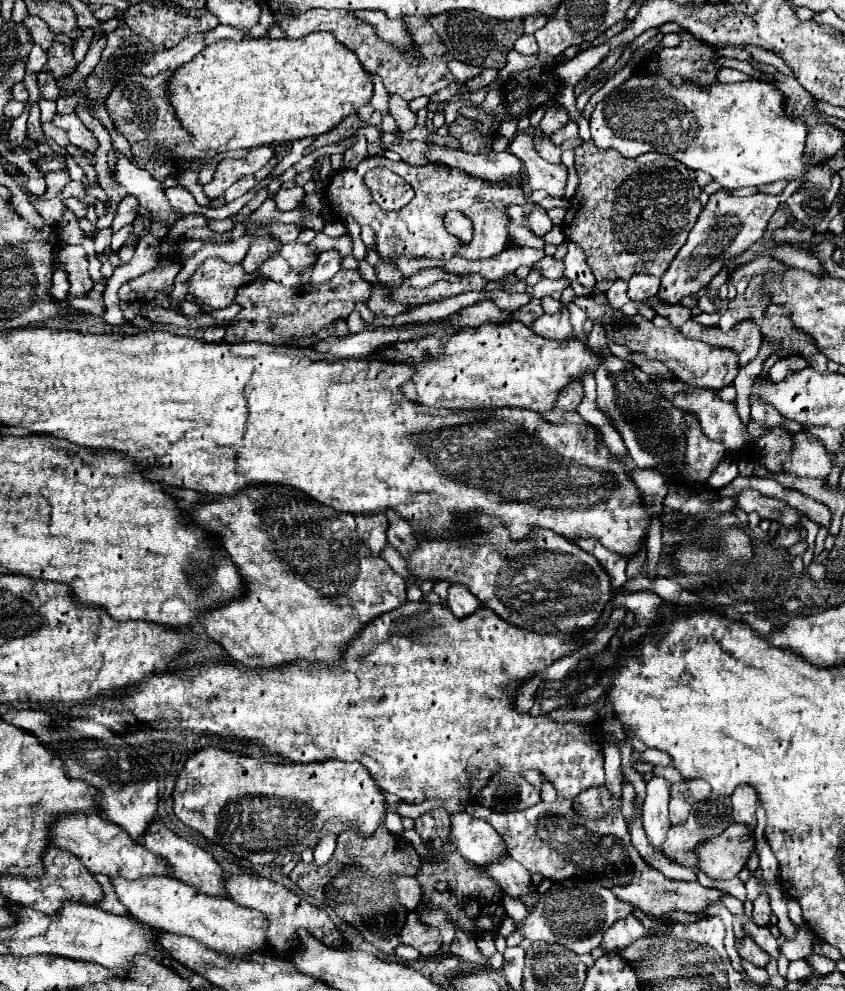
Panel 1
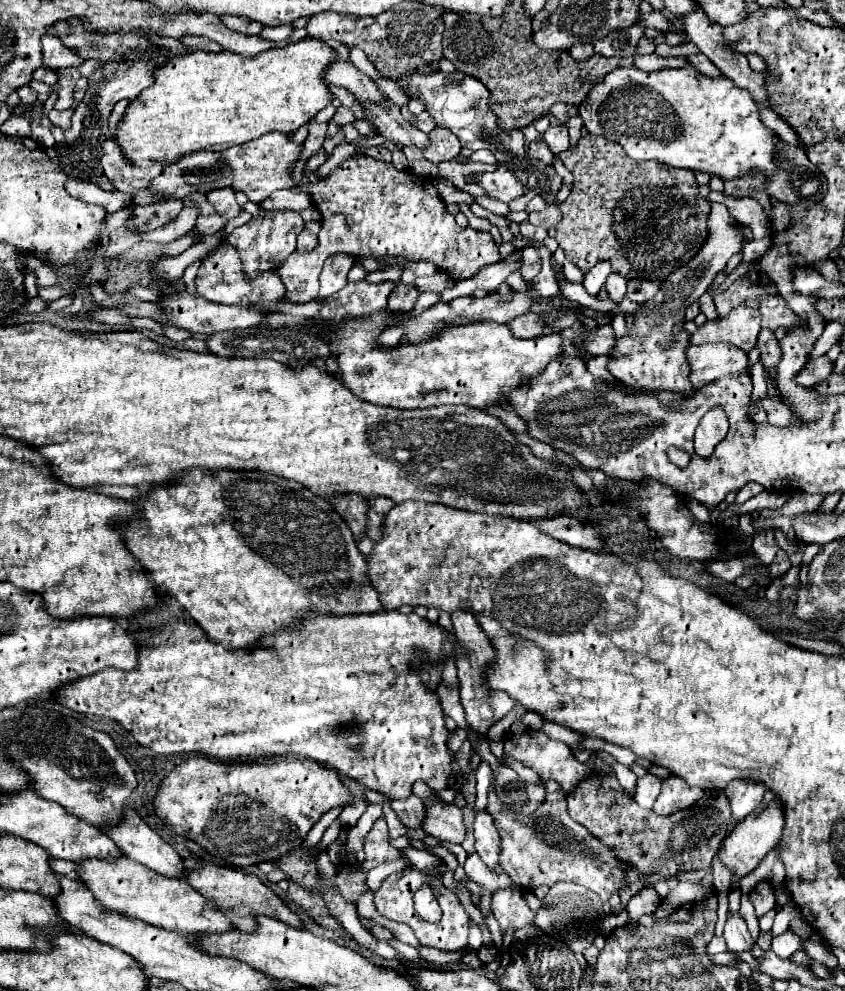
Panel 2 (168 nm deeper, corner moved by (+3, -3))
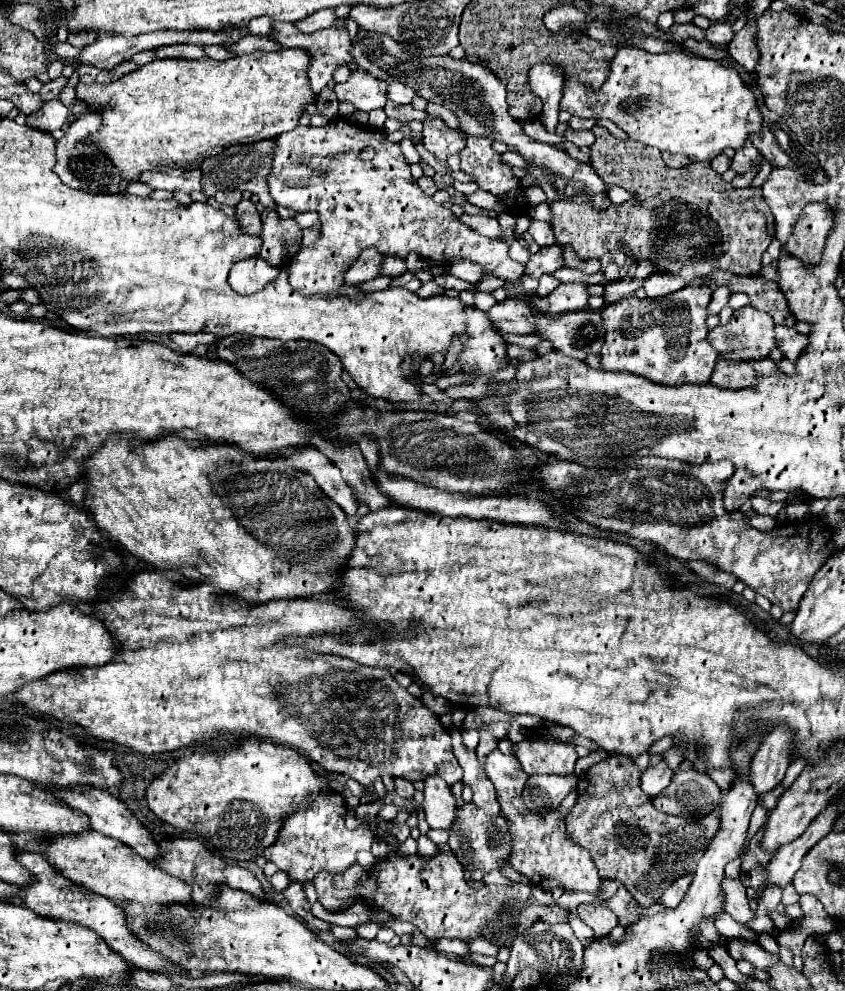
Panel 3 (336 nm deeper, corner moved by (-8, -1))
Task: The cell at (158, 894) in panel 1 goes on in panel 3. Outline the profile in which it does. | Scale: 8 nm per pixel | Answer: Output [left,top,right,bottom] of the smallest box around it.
[45,832,195,910]

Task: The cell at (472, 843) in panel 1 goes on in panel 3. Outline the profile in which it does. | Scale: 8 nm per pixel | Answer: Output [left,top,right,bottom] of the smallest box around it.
[423,778,459,830]

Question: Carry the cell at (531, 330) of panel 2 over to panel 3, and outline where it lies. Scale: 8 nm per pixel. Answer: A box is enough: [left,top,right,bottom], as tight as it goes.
[489,294,537,334]

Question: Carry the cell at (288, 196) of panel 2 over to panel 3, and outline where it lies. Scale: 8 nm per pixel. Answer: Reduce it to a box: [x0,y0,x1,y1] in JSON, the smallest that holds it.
[199,140,277,210]

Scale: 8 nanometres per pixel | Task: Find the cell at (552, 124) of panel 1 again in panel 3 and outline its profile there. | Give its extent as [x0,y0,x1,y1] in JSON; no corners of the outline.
[565,128,595,146]

